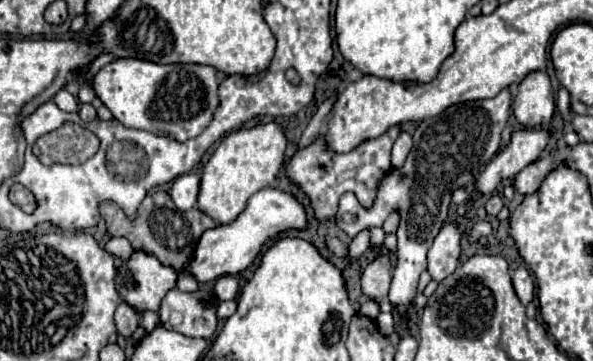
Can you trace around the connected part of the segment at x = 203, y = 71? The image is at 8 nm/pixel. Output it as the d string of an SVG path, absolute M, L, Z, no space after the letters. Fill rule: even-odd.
M115 59L93 77L91 87L121 125L129 129L147 129L157 135L175 137L177 141L197 137L213 119L213 111L219 103L215 69L207 65L157 65L141 59Z

